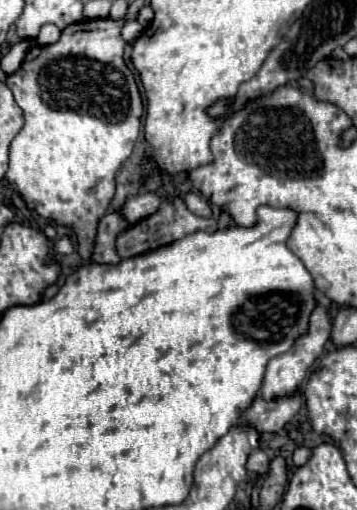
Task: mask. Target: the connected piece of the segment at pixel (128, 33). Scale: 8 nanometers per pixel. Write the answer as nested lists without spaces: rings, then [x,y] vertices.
[[[122,25],[120,33],[122,33],[122,39],[124,39],[126,43],[134,43],[134,41],[140,37],[142,29],[144,29],[142,25]]]

